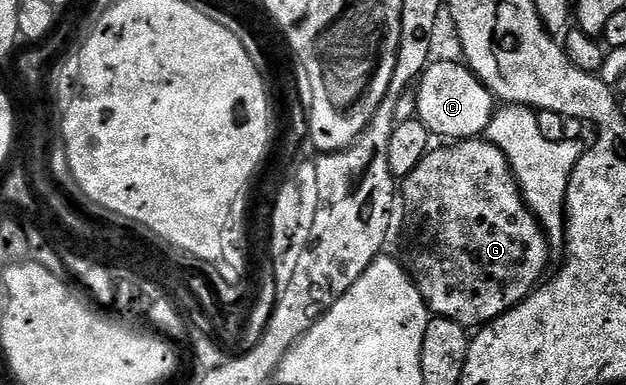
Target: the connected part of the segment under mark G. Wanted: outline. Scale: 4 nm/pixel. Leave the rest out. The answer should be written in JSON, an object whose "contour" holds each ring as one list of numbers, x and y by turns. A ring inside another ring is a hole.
{"contour":[[484,137,461,139,451,145,440,146,444,147,438,148,437,151,436,148,429,150,427,157,418,165,418,169,414,169,414,173,407,175,398,187,398,195,402,203,404,199,404,215,408,218,409,229,412,230,412,244,408,247,406,270,416,283,417,289,422,293,428,310,433,316,458,321,463,327,469,329,479,329,492,323,512,307,517,307,527,295,531,295,536,290,538,284,545,278,544,270,548,267,550,248,539,221,526,205,524,194,520,192,520,187,516,184,512,167,508,164,508,159,502,153,502,149,498,149]]}

